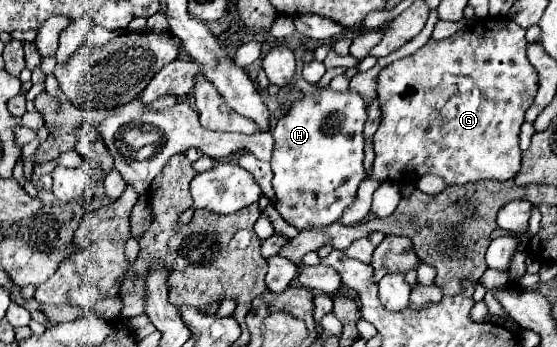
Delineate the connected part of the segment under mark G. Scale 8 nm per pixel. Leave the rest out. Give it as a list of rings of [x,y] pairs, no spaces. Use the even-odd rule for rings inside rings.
[[[504,17],[504,23],[496,23],[496,31],[460,31],[448,39],[442,41],[434,41],[430,39],[424,47],[420,47],[414,55],[404,57],[400,61],[390,63],[388,67],[384,67],[376,79],[376,91],[378,91],[378,101],[380,101],[380,111],[382,111],[382,121],[380,127],[374,135],[374,165],[372,165],[372,179],[378,181],[400,181],[400,185],[412,185],[416,181],[416,177],[424,177],[426,173],[434,173],[438,177],[442,177],[448,185],[464,185],[470,181],[480,181],[480,179],[498,179],[498,181],[506,181],[512,179],[518,171],[520,171],[520,125],[524,123],[524,113],[526,109],[532,105],[534,97],[536,97],[536,89],[538,89],[538,73],[536,69],[530,65],[528,57],[526,57],[526,37],[524,37],[524,29],[520,25],[516,25],[512,19]]]

